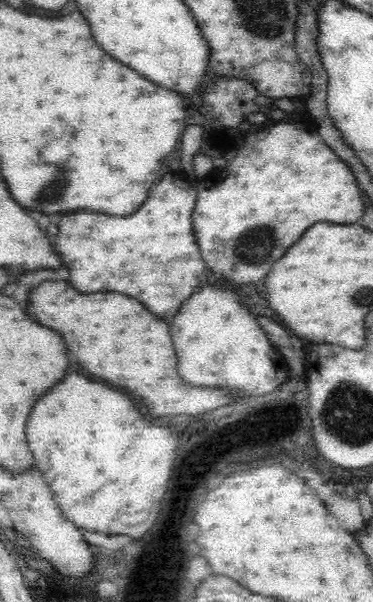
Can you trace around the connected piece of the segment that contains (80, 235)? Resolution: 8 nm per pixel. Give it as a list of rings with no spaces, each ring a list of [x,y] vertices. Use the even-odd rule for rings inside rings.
[[[166,175],[156,187],[150,189],[148,199],[134,215],[116,217],[116,215],[100,215],[100,213],[74,213],[74,215],[64,215],[60,223],[58,219],[54,219],[58,225],[58,233],[52,240],[53,249],[58,251],[58,259],[62,259],[64,269],[68,269],[68,261],[70,261],[66,283],[70,283],[70,287],[82,293],[98,293],[98,291],[126,293],[130,297],[140,299],[158,317],[174,315],[180,303],[198,287],[196,283],[200,283],[200,277],[206,271],[198,241],[194,239],[194,225],[192,225],[192,213],[196,201],[198,201],[198,191],[188,181],[178,179],[174,175]]]

